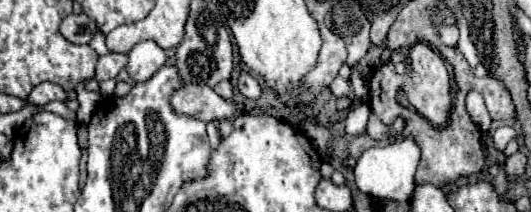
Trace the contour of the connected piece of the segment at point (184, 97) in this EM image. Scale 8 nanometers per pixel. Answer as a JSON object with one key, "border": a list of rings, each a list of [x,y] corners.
{"border":[[[186,84],[174,90],[170,96],[170,106],[174,108],[174,112],[194,116],[202,122],[230,118],[242,112],[240,106],[226,102],[210,86],[202,86],[202,84]]]}

